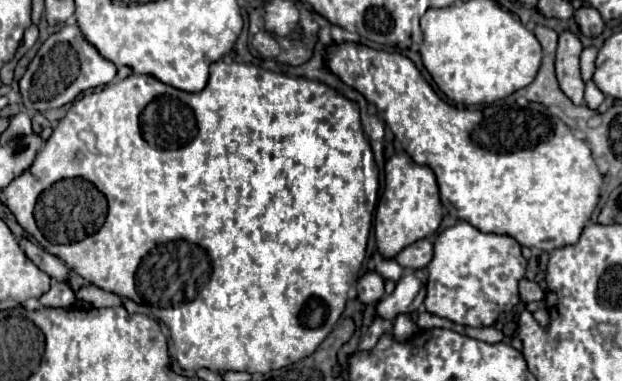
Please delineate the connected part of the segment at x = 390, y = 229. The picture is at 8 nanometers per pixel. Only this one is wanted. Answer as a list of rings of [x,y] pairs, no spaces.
[[[401,152],[387,160],[385,164],[385,192],[379,200],[375,214],[375,238],[379,254],[385,260],[395,258],[407,244],[415,240],[431,238],[441,224],[441,200],[435,174],[429,166],[419,166],[409,154]]]

